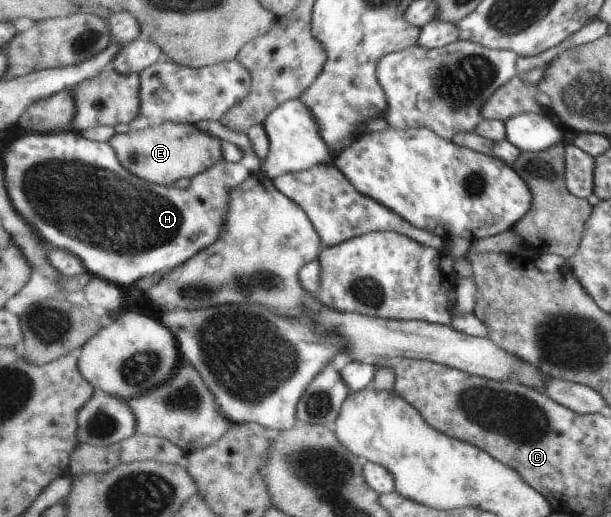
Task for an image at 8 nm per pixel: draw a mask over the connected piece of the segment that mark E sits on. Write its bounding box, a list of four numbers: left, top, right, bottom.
[108,122,223,186]

